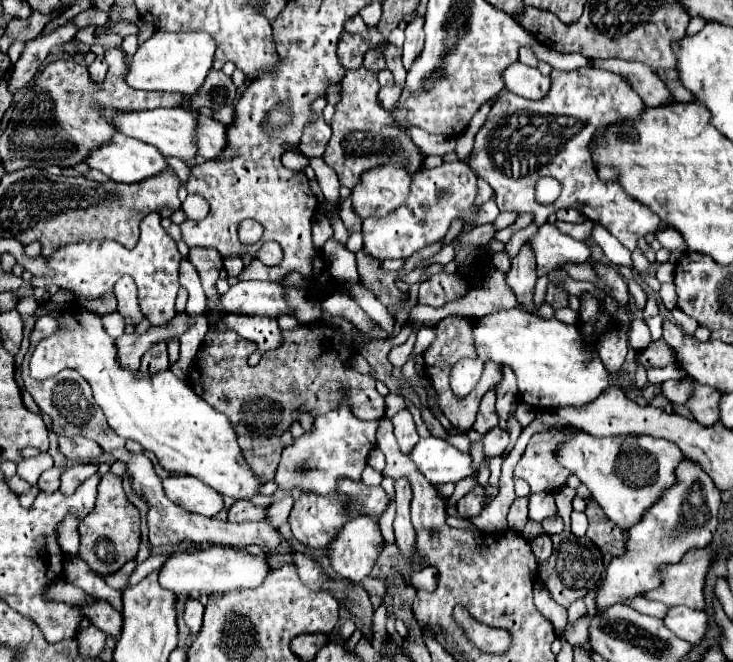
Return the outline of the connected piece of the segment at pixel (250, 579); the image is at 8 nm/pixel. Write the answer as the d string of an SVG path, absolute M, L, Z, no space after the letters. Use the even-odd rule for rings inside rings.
M209 547L209 549L199 549L191 553L181 553L177 551L167 559L167 563L161 567L159 573L159 583L171 591L183 593L183 591L215 591L215 593L225 593L225 591L243 591L243 589L255 589L263 579L267 577L267 571L271 571L267 557L251 555L243 549L235 547Z

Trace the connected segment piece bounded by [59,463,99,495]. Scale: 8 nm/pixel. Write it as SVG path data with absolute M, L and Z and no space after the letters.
M81 463L81 465L73 465L73 467L65 469L61 475L61 487L59 489L65 495L71 495L87 477L97 473L97 469L99 469L97 463Z

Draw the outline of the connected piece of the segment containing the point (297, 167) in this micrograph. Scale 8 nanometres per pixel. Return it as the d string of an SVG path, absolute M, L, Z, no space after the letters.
M293 151L284 153L281 161L285 167L297 172L302 172L309 165L309 159L307 157Z

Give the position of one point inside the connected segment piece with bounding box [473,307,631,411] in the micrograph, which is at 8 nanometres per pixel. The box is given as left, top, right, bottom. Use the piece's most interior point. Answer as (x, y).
(555, 368)

